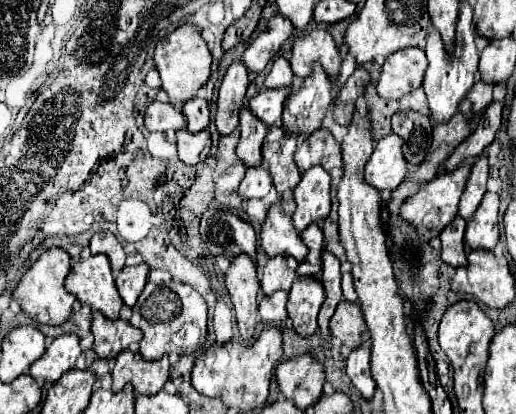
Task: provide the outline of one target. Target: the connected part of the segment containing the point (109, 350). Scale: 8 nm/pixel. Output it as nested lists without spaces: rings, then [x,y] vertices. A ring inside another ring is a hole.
[[[92,313],[92,335],[94,335],[94,351],[102,359],[114,359],[118,353],[128,349],[130,343],[142,339],[142,331],[132,327],[122,319],[108,319],[102,313]]]

